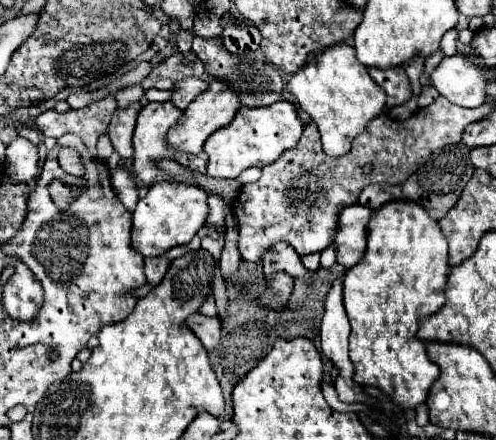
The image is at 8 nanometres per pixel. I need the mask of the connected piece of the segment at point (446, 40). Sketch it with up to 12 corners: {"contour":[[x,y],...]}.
{"contour":[[455,28],[447,31],[440,42],[446,56],[456,53],[458,33]]}

